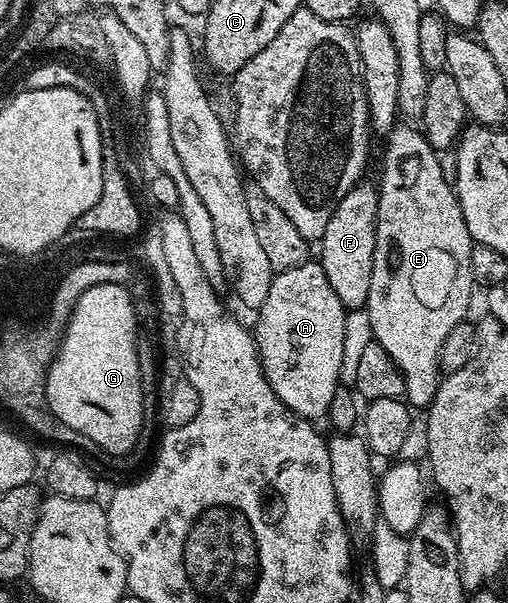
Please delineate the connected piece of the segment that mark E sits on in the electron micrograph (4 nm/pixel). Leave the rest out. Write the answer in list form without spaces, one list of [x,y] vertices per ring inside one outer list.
[[[408,122],[397,123],[391,132],[387,133],[386,140],[389,140],[388,149],[384,152],[384,165],[380,168],[380,180],[378,179],[378,218],[376,219],[376,245],[374,246],[374,274],[370,278],[370,294],[366,311],[370,314],[370,326],[372,327],[373,341],[396,363],[396,368],[400,371],[399,379],[402,381],[402,392],[407,403],[413,409],[424,410],[431,404],[436,386],[442,379],[440,370],[440,351],[442,342],[446,342],[446,334],[454,330],[466,319],[468,313],[468,303],[472,300],[472,271],[470,270],[470,250],[473,246],[473,238],[468,233],[468,227],[462,214],[460,200],[456,197],[456,189],[446,182],[442,176],[442,167],[439,166],[440,157],[430,146],[430,142],[424,137],[423,131],[419,127]]]

